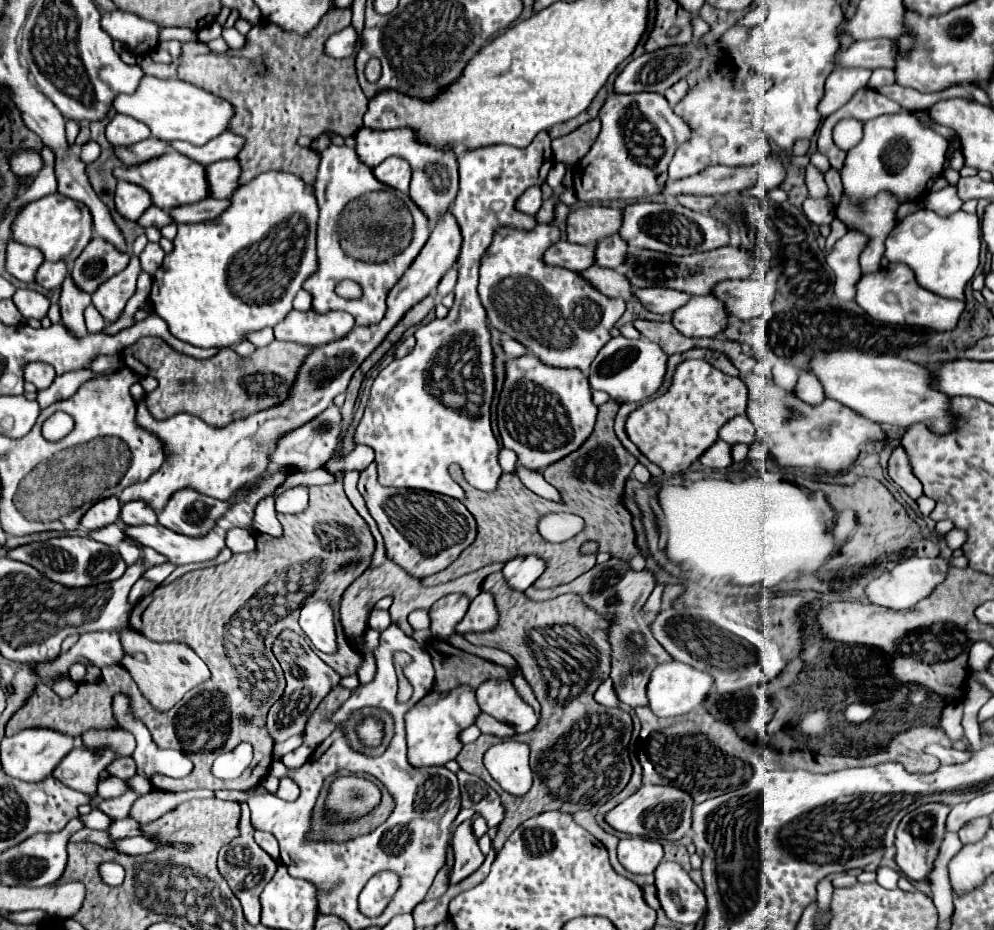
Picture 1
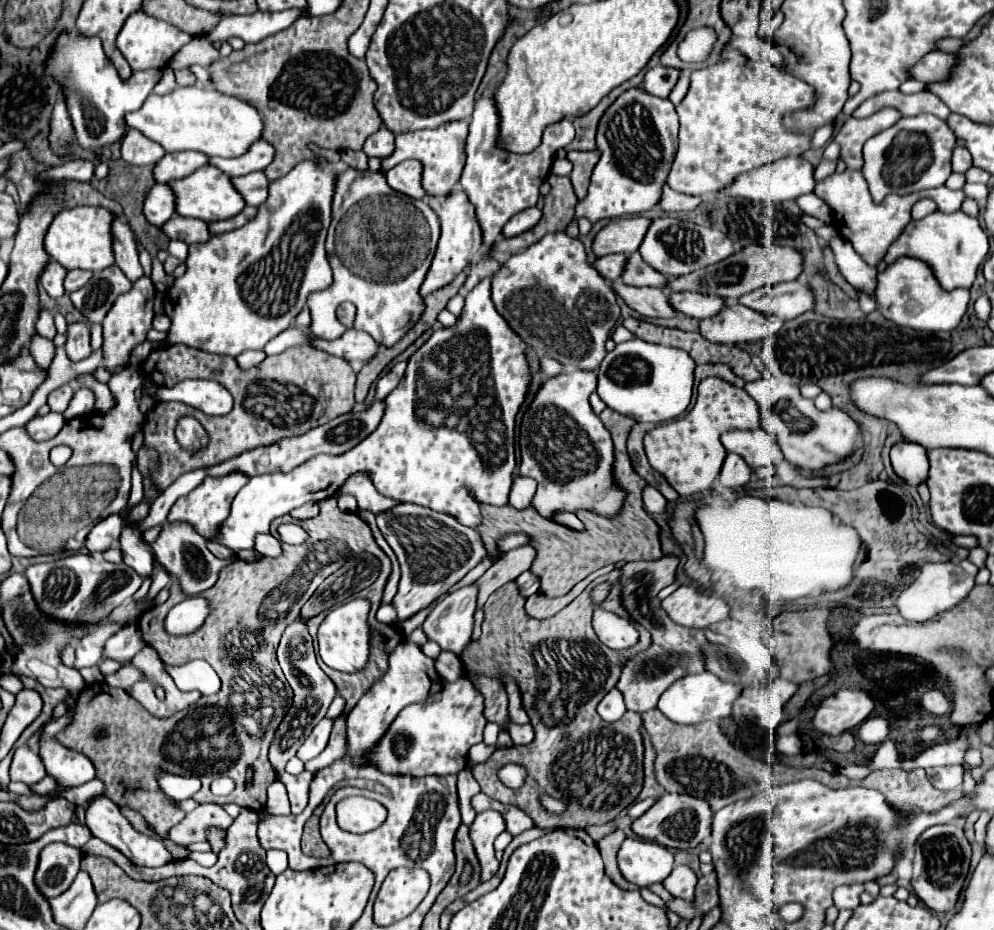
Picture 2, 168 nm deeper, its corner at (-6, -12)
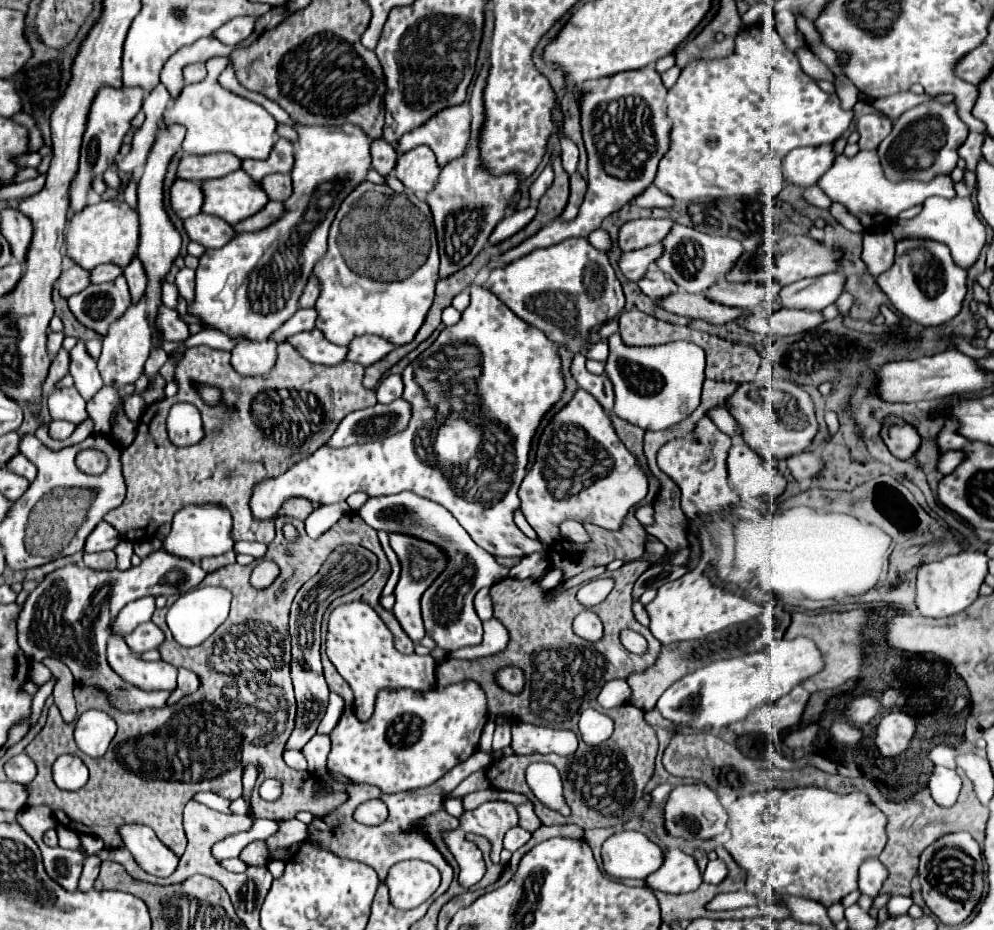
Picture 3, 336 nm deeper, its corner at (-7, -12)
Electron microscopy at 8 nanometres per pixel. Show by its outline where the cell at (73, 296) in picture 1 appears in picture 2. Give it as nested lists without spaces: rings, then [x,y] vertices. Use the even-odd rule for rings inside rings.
[[[76,322],[76,324],[70,324],[68,326],[68,332],[66,332],[68,340],[66,340],[66,356],[72,360],[72,362],[78,362],[78,360],[84,360],[92,354],[92,348],[90,348],[90,328],[82,322]]]

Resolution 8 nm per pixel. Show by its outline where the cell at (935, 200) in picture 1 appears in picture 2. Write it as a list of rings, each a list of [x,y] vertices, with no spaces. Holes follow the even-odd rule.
[[[844,170],[844,172],[834,172],[828,178],[820,180],[814,188],[814,194],[820,196],[834,212],[832,224],[842,232],[846,240],[854,246],[854,250],[870,264],[876,266],[880,258],[884,258],[888,246],[900,236],[904,227],[912,220],[911,209],[913,205],[922,198],[932,198],[938,206],[940,212],[958,212],[960,204],[964,200],[962,190],[948,190],[946,186],[924,190],[924,192],[914,192],[914,194],[900,195],[888,194],[880,204],[876,204],[868,192],[868,184],[862,176],[862,170]]]

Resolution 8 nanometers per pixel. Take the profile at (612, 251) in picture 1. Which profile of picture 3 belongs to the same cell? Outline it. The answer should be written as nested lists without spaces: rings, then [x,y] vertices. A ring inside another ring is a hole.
[[[651,266],[647,274],[641,280],[637,280],[637,286],[641,288],[643,294],[647,294],[653,300],[669,296],[671,292],[677,290],[677,284],[671,278],[667,278],[657,266]]]

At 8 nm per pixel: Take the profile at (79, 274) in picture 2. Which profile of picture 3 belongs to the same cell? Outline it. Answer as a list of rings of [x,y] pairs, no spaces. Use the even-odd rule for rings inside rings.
[[[101,264],[91,270],[91,284],[101,284],[107,280],[115,280],[115,276],[121,274],[121,268],[115,264]]]

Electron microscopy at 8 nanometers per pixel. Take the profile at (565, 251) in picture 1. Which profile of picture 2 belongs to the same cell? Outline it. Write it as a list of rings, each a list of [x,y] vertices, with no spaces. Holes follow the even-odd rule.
[[[608,254],[608,256],[602,256],[594,262],[594,268],[608,280],[608,282],[614,282],[622,276],[622,268],[626,266],[626,260],[628,260],[628,254]]]

